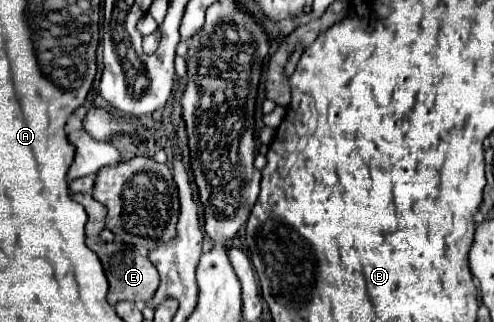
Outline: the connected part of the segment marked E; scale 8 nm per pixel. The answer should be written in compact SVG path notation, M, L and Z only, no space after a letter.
M115 241L113 243L93 243L91 249L99 255L103 269L107 273L107 279L109 279L107 299L111 305L115 305L117 301L123 301L123 299L147 301L147 297L153 297L153 293L157 291L157 285L159 285L159 273L145 255L139 255L131 247L123 247L121 243L115 243Z

